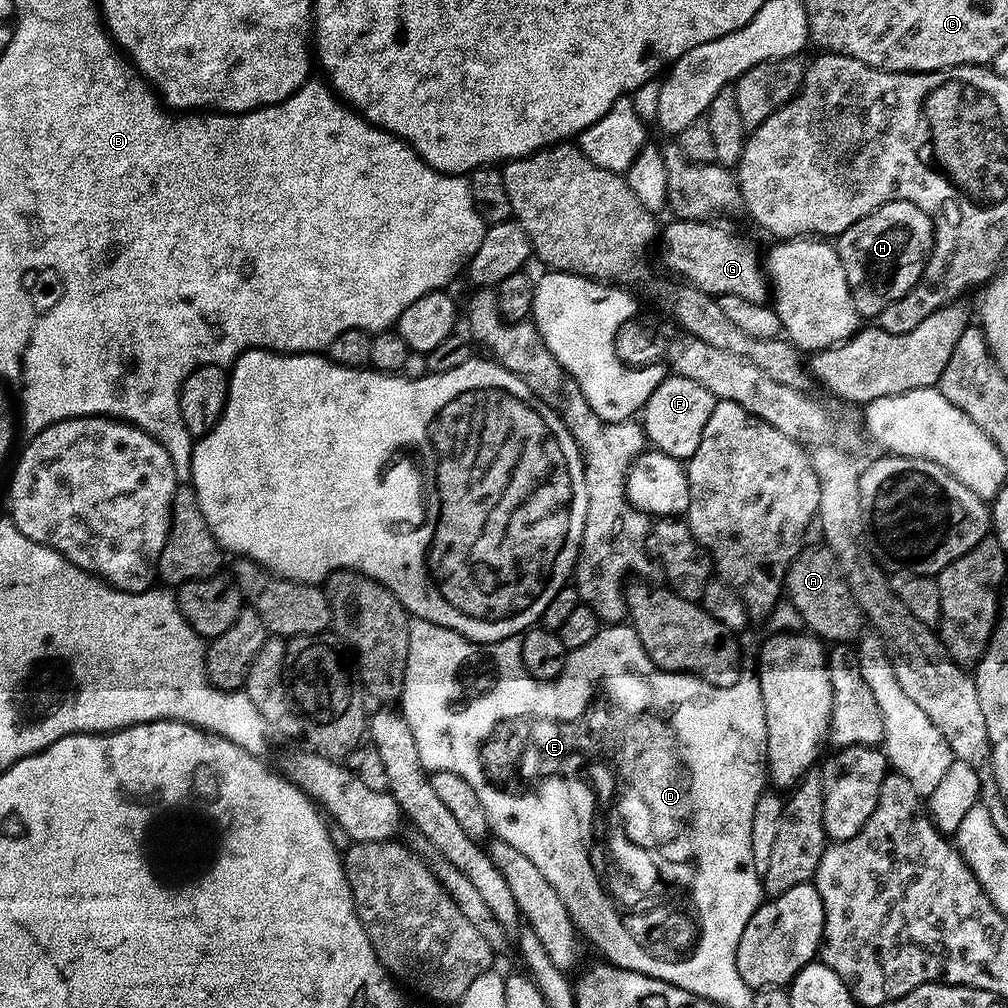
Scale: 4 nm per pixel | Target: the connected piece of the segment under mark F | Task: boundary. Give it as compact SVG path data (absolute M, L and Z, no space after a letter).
M665 375L658 390L646 398L642 409L642 427L647 443L657 452L687 462L694 450L698 450L698 442L702 442L702 430L706 430L706 422L710 422L710 414L714 414L716 401L716 396L710 394L706 386L698 386L698 382L691 378Z

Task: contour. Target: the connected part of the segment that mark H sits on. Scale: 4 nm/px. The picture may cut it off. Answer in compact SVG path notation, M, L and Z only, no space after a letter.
M891 200L878 210L854 222L835 241L834 247L846 270L846 282L850 286L850 298L854 298L854 310L862 318L879 317L890 302L902 298L922 278L922 270L932 253L934 242L932 220L914 202Z

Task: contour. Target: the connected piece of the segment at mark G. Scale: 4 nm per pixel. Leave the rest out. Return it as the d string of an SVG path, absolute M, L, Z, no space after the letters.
M672 218L665 228L663 225L658 236L661 262L670 271L677 272L681 281L702 290L707 296L719 298L726 294L738 294L738 298L746 298L746 302L768 304L770 285L761 253L756 253L750 241L731 236L726 229L716 226L707 220Z

